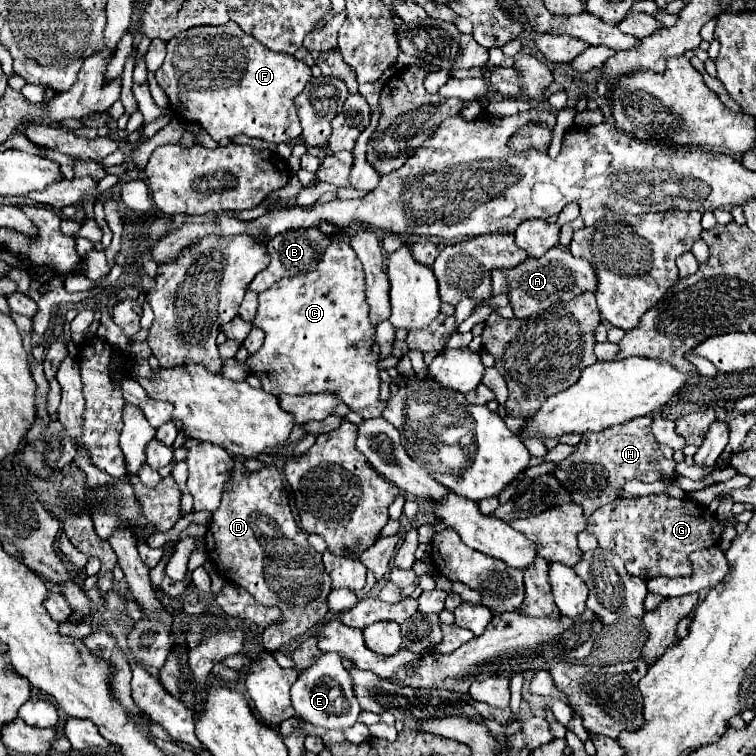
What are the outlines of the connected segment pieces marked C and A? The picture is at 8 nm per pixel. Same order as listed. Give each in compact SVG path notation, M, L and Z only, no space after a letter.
M336 238L330 248L326 248L316 272L282 278L272 288L258 294L258 310L252 326L262 328L266 338L262 348L246 360L246 366L262 380L262 388L266 392L272 392L274 396L330 392L364 419L378 418L386 402L378 398L378 354L372 352L372 346L376 344L376 334L368 318L364 290L366 284L362 262L358 260L358 256L354 256L354 250L348 246L348 242Z
M552 248L550 252L546 252L546 256L540 256L538 260L526 258L518 268L494 270L492 288L494 294L502 294L508 290L514 316L528 318L530 314L546 310L554 304L578 298L584 292L596 292L598 278L596 278L596 270L586 258L574 258L568 248Z

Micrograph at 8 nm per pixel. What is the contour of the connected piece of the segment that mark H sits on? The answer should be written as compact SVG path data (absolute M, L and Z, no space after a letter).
M640 416L602 432L586 432L574 452L556 464L552 476L556 476L558 482L570 492L572 502L584 508L586 518L600 506L616 500L626 480L636 478L642 482L656 482L678 478L676 460L672 458L674 452L654 438L650 426L652 418Z

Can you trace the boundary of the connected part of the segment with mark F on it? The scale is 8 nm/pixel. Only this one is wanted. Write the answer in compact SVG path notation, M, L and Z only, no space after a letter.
M224 24L224 26L206 26L206 28L190 28L190 32L180 32L174 40L170 40L170 44L166 46L168 48L168 54L166 54L166 60L164 64L160 66L160 70L154 74L156 76L156 82L158 86L166 92L168 100L170 100L170 106L172 106L172 112L186 120L186 122L200 122L200 126L218 142L222 138L232 138L236 134L246 134L250 138L260 138L260 140L266 140L266 142L274 142L274 144L280 144L280 142L292 142L296 140L300 134L302 134L302 128L300 128L300 120L298 120L298 114L296 114L296 108L294 108L294 98L304 90L304 86L308 84L308 80L312 78L312 72L310 68L296 60L294 56L278 56L278 52L266 52L266 48L262 48L262 44L258 44L258 40L246 36L242 32L242 28L238 28L238 24Z

